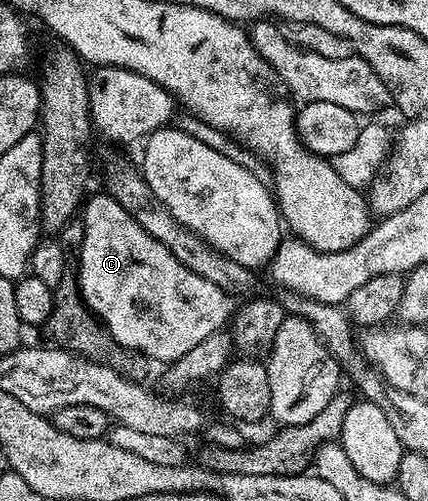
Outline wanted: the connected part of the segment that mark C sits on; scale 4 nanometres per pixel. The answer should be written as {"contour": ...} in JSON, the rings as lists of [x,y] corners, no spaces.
{"contour":[[[100,192],[92,198],[93,195],[83,206],[85,235],[79,247],[79,285],[85,305],[105,323],[116,342],[123,344],[128,351],[139,351],[154,363],[168,364],[191,352],[195,344],[218,333],[224,327],[221,325],[230,321],[230,295],[203,276],[189,271],[159,240],[148,235],[110,194]]]}

